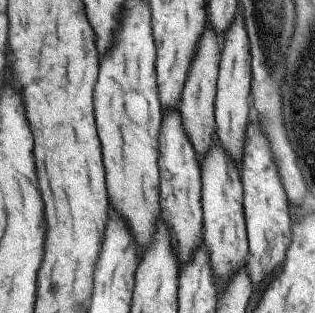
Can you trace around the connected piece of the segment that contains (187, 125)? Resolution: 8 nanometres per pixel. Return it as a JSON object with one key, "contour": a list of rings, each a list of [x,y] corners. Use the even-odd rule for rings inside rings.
{"contour":[[[204,26],[204,32],[198,41],[194,58],[191,60],[190,69],[183,84],[180,100],[178,101],[178,114],[183,131],[192,145],[198,164],[202,163],[208,150],[214,145],[214,97],[216,94],[216,79],[218,76],[218,61],[220,60],[220,43],[216,35]]]}

